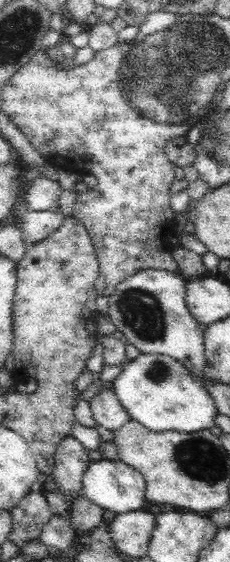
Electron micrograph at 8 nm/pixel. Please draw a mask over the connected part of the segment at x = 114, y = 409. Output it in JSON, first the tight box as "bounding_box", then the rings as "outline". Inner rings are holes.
{"bounding_box":[88,389,130,432],"outline":[[[102,389],[88,402],[93,420],[99,427],[105,427],[114,432],[130,420],[129,415],[121,408],[111,389]]]}

